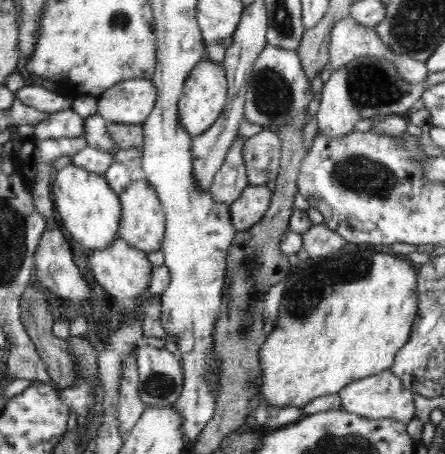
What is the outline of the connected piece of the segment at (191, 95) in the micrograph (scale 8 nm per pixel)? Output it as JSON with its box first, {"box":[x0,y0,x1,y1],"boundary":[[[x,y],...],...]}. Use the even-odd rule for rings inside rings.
{"box":[178,57,227,137],"boundary":[[[205,57],[189,73],[178,100],[179,121],[181,127],[193,137],[199,137],[207,131],[218,116],[223,113],[227,102],[227,77],[225,69]]]}

